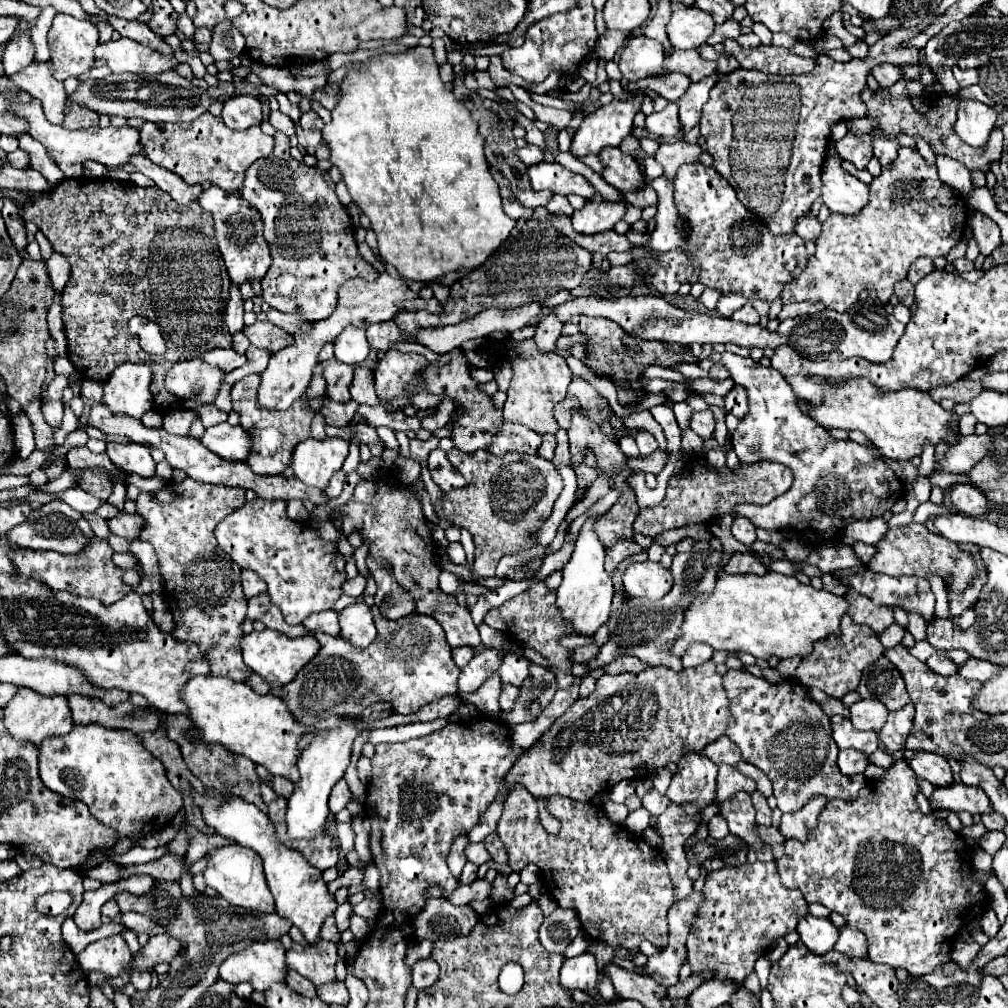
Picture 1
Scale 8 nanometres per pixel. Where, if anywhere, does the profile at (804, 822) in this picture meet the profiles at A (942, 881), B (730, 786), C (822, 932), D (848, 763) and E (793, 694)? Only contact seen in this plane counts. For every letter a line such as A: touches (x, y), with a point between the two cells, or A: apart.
A: touches (813, 828)
B: apart
C: apart
D: apart
E: touches (807, 801)

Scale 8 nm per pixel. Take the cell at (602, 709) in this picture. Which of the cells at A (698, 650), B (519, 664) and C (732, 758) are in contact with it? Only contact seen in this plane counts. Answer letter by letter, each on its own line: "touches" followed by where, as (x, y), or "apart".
A: touches (696, 665)
B: apart
C: touches (713, 741)

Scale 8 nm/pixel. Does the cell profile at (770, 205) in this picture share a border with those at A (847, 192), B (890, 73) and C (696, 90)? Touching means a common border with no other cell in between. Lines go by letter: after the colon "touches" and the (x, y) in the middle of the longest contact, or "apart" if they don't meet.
A: touches (820, 176)
B: touches (882, 63)
C: touches (707, 100)

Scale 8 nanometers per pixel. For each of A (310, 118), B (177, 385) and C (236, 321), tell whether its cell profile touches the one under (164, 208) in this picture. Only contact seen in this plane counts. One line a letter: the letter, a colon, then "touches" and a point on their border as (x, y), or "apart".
A: apart
B: touches (169, 370)
C: touches (225, 312)

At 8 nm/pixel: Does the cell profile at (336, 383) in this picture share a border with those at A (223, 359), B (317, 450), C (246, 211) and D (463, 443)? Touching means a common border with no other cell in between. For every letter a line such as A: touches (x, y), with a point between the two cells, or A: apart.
A: apart
B: apart
C: apart
D: apart

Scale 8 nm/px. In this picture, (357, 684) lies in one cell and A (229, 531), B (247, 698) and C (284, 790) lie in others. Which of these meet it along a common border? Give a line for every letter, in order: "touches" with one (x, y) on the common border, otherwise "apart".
A: touches (280, 611)
B: touches (293, 716)
C: apart

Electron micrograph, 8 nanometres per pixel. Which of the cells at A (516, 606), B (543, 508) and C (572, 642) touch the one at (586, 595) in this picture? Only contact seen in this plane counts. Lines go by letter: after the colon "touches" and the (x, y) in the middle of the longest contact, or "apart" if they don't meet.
A: touches (562, 612)
B: apart
C: touches (581, 634)

